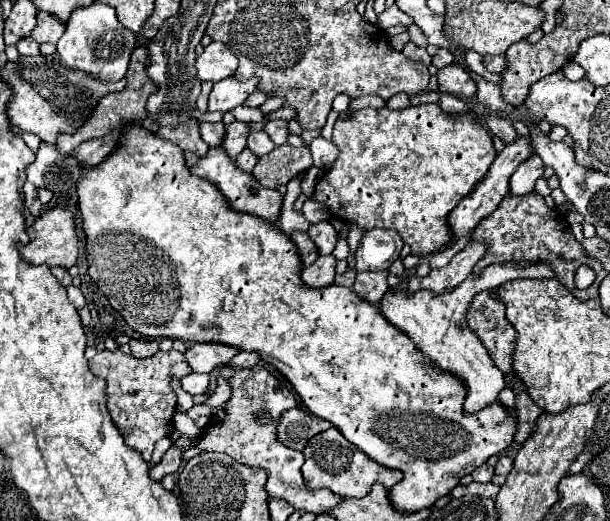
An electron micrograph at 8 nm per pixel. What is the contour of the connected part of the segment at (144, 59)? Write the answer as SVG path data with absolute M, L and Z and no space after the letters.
M141 45L141 47L137 47L137 49L133 51L133 55L131 55L129 71L127 71L127 75L125 75L125 77L127 77L127 87L125 87L121 93L109 93L109 95L105 95L105 97L99 101L97 109L93 111L91 119L89 119L77 133L73 133L73 135L61 135L61 137L57 139L57 149L59 149L61 153L71 153L75 147L79 147L79 143L83 143L83 141L87 141L87 139L103 137L103 135L115 131L115 129L121 127L121 125L137 123L137 121L145 119L145 117L149 115L147 109L145 109L145 103L147 103L149 95L153 95L153 91L157 91L157 85L155 85L155 83L149 79L149 75L147 75L147 63L149 63L149 53L147 53L147 49Z

